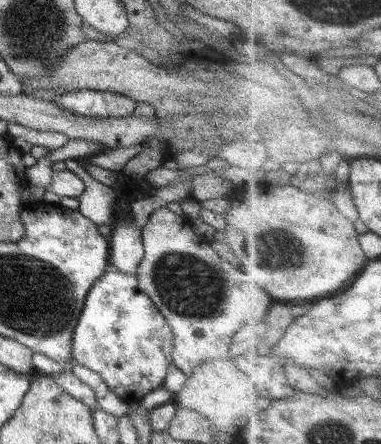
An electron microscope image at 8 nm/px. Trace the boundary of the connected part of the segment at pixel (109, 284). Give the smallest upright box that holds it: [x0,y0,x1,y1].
[72,264,174,403]

